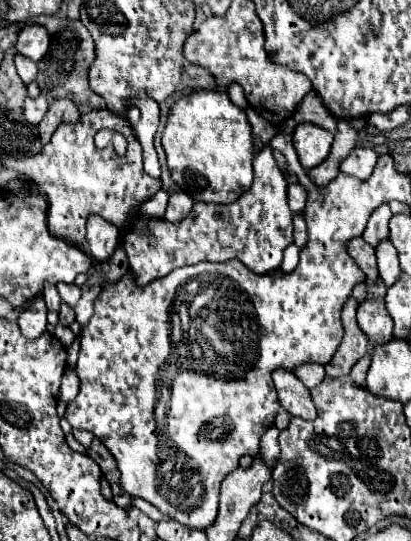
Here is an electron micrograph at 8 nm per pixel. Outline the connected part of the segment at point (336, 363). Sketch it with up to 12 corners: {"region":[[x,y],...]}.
{"region":[[357,301],[343,307],[345,337],[325,365],[341,377],[367,353],[367,335],[359,329]]}

